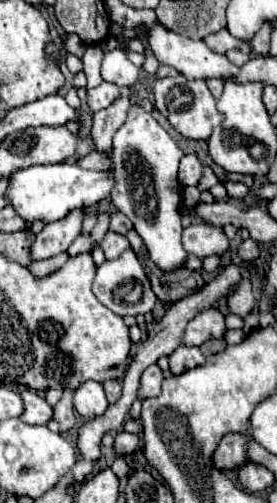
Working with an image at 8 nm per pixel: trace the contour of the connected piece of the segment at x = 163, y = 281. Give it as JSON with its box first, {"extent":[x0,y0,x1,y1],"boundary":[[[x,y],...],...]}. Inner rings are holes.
{"extent":[128,230,204,304],"boundary":[[[132,230],[128,234],[128,240],[130,240],[130,246],[132,250],[136,252],[150,284],[152,284],[152,290],[156,294],[156,298],[164,304],[174,304],[182,298],[186,298],[188,294],[192,294],[194,290],[202,288],[204,286],[204,280],[200,276],[200,272],[194,272],[194,270],[188,270],[188,268],[182,268],[182,270],[160,270],[152,260],[150,256],[146,254],[146,246],[142,242],[142,238]]]}

